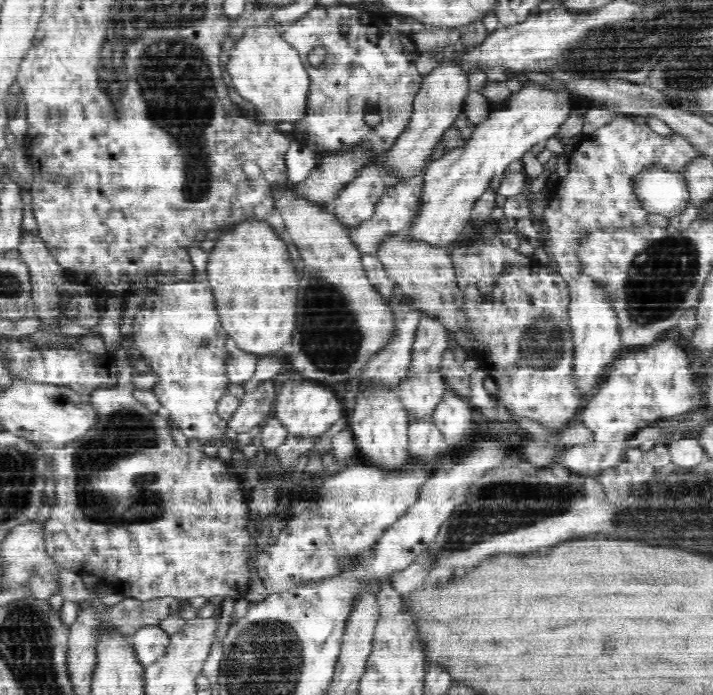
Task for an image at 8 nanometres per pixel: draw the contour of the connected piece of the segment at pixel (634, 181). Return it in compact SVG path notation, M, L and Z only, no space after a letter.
M646 166L632 174L630 187L637 204L648 213L678 215L689 202L689 192L680 171L665 166Z

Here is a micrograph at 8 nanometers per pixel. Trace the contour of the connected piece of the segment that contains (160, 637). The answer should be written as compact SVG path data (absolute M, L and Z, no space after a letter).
M158 625L140 627L131 635L131 645L136 661L142 668L156 662L168 646L169 636Z

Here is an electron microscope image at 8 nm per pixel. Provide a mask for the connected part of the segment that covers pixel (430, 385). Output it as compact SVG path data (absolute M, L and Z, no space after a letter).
M439 372L406 379L398 395L408 422L430 420L447 392L448 386Z

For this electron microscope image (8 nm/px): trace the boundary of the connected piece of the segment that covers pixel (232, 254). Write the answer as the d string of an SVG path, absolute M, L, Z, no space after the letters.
M244 221L240 224L233 225L231 228L224 230L223 235L217 239L217 242L216 248L213 248L208 259L206 272L207 276L210 276L210 280L208 280L210 286L212 286L210 289L214 292L216 306L218 306L218 316L220 316L220 322L222 322L224 330L232 336L232 340L236 342L236 347L246 353L256 355L258 358L273 353L282 356L282 346L292 340L292 332L296 328L296 296L298 296L298 288L294 288L294 286L300 284L300 276L296 274L296 270L292 266L292 260L290 260L290 253L286 243L282 242L280 237L272 231L272 227L270 227L267 221Z

